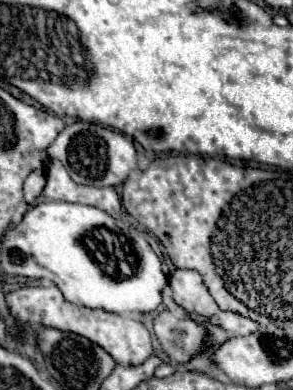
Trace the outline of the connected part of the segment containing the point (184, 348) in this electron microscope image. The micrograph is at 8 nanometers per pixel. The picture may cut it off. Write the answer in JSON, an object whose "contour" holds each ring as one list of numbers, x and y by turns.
{"contour":[[161,311,155,317,155,335,165,355,177,363,187,363,207,349,205,325,191,317,177,319,169,311]]}

